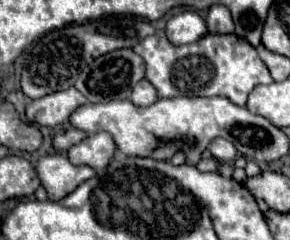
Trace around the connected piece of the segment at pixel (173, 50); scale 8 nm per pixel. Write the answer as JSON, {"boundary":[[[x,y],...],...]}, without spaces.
{"boundary":[[[158,30],[156,34],[144,38],[132,48],[146,62],[146,78],[156,88],[160,98],[172,96],[226,96],[238,106],[246,106],[248,94],[258,84],[270,84],[272,76],[266,64],[260,60],[254,46],[250,46],[244,38],[236,34],[206,34],[194,44],[172,46],[164,34]]]}

